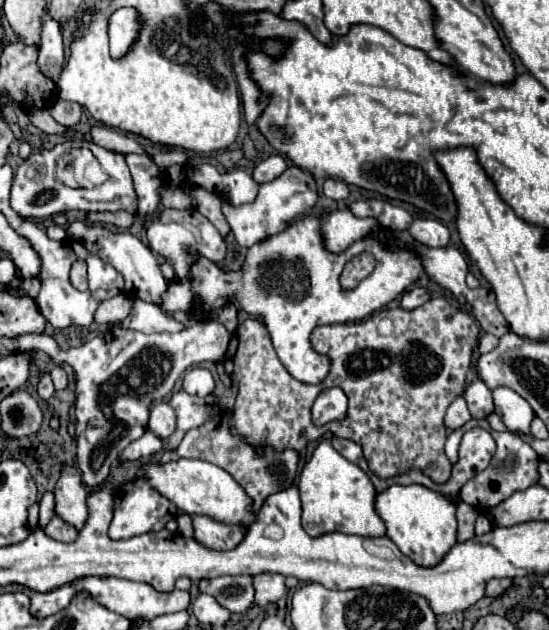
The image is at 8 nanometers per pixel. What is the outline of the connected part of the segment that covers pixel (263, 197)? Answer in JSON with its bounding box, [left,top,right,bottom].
[222,167,318,249]

